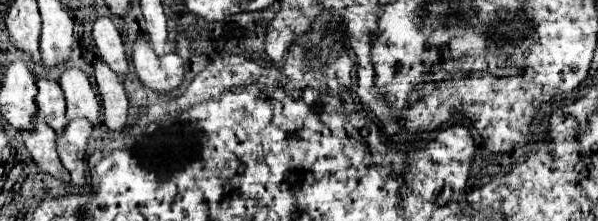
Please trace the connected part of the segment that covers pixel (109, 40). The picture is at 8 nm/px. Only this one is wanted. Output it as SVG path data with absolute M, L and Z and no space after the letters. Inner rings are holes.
M97 17L93 23L93 39L97 43L97 49L105 63L121 77L127 73L125 63L125 47L121 41L119 31L115 29L113 21L109 17Z

